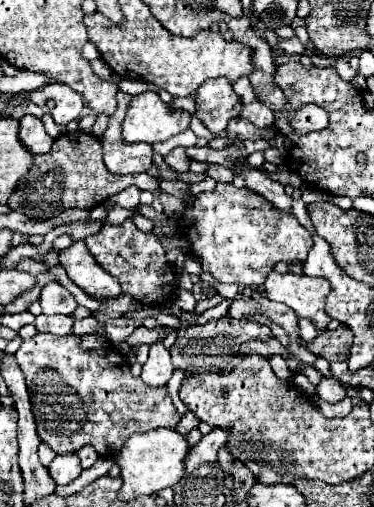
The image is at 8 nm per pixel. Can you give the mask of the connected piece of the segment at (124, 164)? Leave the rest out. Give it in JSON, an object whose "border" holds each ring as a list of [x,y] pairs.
{"border":[[[119,91],[117,93],[117,111],[109,117],[107,131],[103,135],[103,159],[111,173],[127,175],[127,173],[143,173],[153,163],[153,149],[145,143],[125,143],[121,137],[121,123],[125,119],[125,111],[131,103],[131,95]]]}

